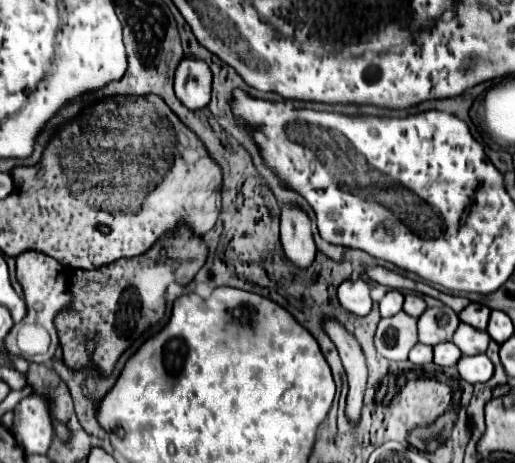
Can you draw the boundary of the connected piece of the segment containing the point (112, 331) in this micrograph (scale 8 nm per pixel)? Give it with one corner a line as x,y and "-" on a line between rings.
180,227
174,235
166,235
160,243
156,243
142,257
120,259
96,271
78,269
72,275
72,293
76,293
76,309
72,309
72,313
60,313
60,317
56,317
56,329
58,329
60,345
64,351
64,365
68,369
78,371
92,363
94,367
98,367
98,371
104,377
112,375
116,361
132,345
132,341
138,339
142,333
146,333
152,325
156,325
164,317
164,309
166,309
164,293
168,285
174,281
180,285
188,285
198,273
198,269
204,265
206,253
208,249
202,243
202,239
194,237
186,227

